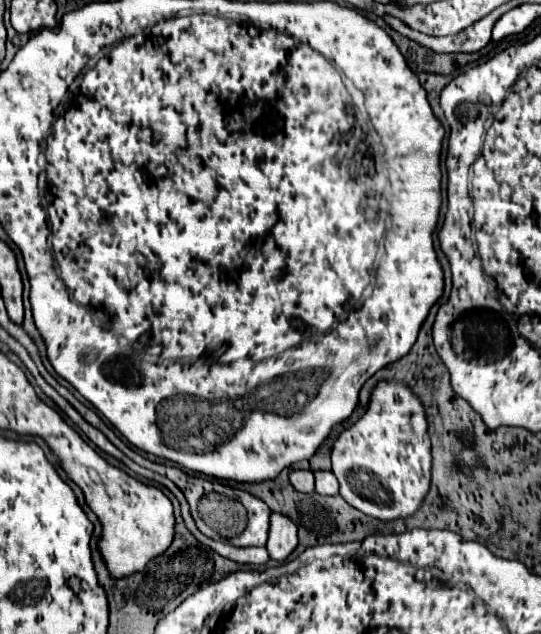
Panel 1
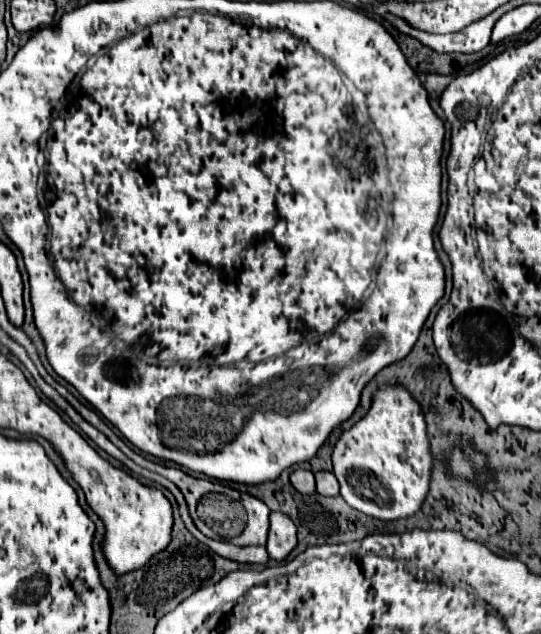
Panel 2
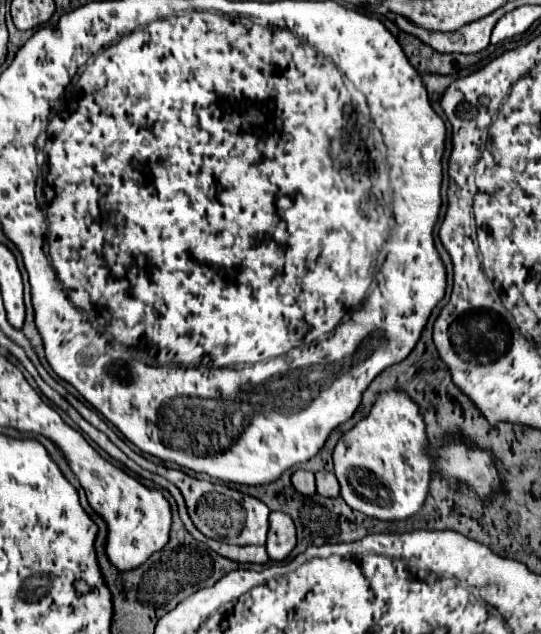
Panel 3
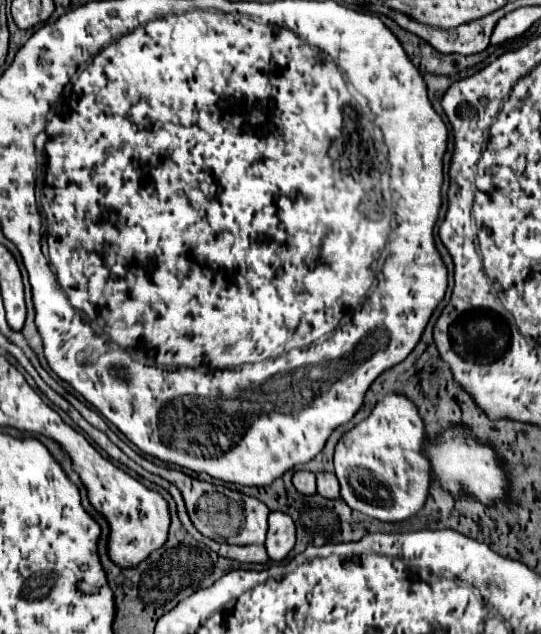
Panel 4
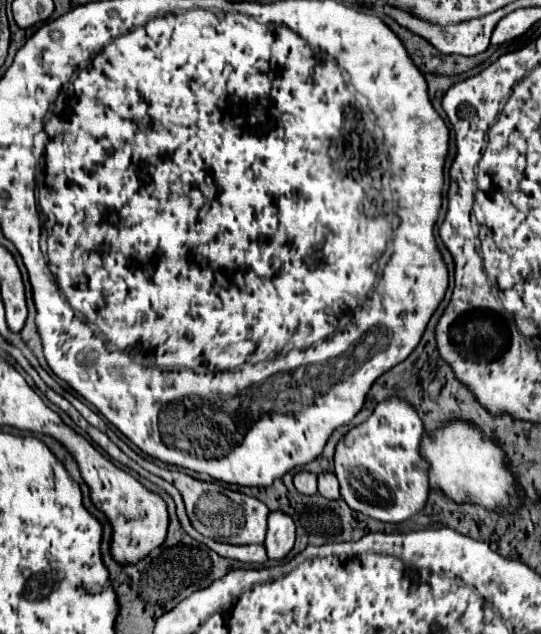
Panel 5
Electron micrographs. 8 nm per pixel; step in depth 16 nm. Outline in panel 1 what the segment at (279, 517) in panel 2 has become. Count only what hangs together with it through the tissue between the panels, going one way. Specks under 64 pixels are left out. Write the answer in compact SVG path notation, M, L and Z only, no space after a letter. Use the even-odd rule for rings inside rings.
M272 514L270 516L270 532L268 532L268 552L270 558L276 562L286 560L298 544L298 528L296 524L284 516L284 514Z

